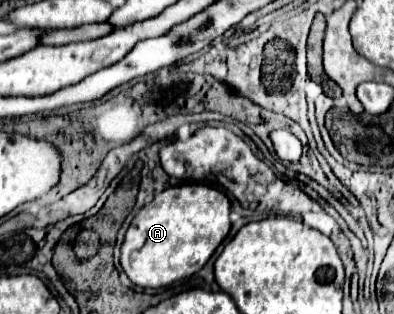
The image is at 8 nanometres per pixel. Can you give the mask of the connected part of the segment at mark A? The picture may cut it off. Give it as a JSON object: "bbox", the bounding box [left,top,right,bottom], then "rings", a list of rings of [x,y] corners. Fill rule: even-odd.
{"bbox":[120,184,230,288],"rings":[[[180,184],[160,192],[132,220],[120,264],[132,284],[162,288],[196,274],[230,232],[230,200],[208,184]]]}

